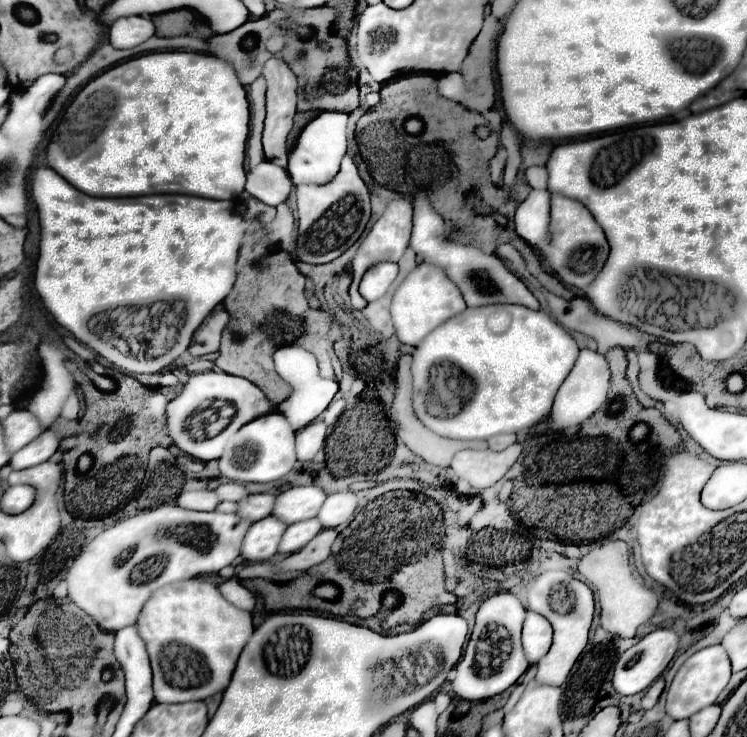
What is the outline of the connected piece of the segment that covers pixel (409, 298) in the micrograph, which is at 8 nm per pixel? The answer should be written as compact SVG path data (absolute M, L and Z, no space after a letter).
M419 262L407 278L397 286L393 300L391 300L391 316L395 324L395 334L403 344L417 346L437 324L443 324L449 320L449 316L455 316L457 312L465 310L465 300L461 290L447 278L447 274L433 264Z

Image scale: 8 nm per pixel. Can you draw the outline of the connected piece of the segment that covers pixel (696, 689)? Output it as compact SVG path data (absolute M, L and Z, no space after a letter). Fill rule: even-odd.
M709 646L693 656L689 656L683 666L677 670L669 690L667 690L667 702L665 702L665 712L673 720L689 718L695 712L699 712L705 706L711 706L719 692L727 686L731 678L731 668L729 668L729 656L725 656L725 650L721 646Z

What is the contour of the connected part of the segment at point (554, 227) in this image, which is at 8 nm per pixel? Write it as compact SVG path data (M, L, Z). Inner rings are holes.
M551 194L549 234L541 244L541 252L549 262L549 266L557 272L557 276L565 284L577 286L579 290L583 290L593 282L597 272L603 268L603 262L607 260L607 254L609 254L609 244L605 240L603 230L593 220L591 212L585 206L581 206L581 202L559 196L559 194Z

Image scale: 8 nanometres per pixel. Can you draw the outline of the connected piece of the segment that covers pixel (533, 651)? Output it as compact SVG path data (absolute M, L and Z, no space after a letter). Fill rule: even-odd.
M529 610L523 624L523 650L529 664L537 664L539 658L545 656L545 652L551 646L551 638L553 638L551 624L541 614Z

